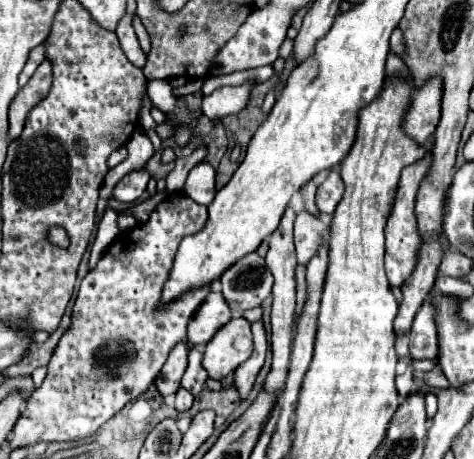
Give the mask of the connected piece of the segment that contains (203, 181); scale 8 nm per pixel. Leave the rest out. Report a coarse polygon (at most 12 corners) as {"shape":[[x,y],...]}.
{"shape":[[197,164],[187,176],[183,194],[211,204],[215,168]]}

